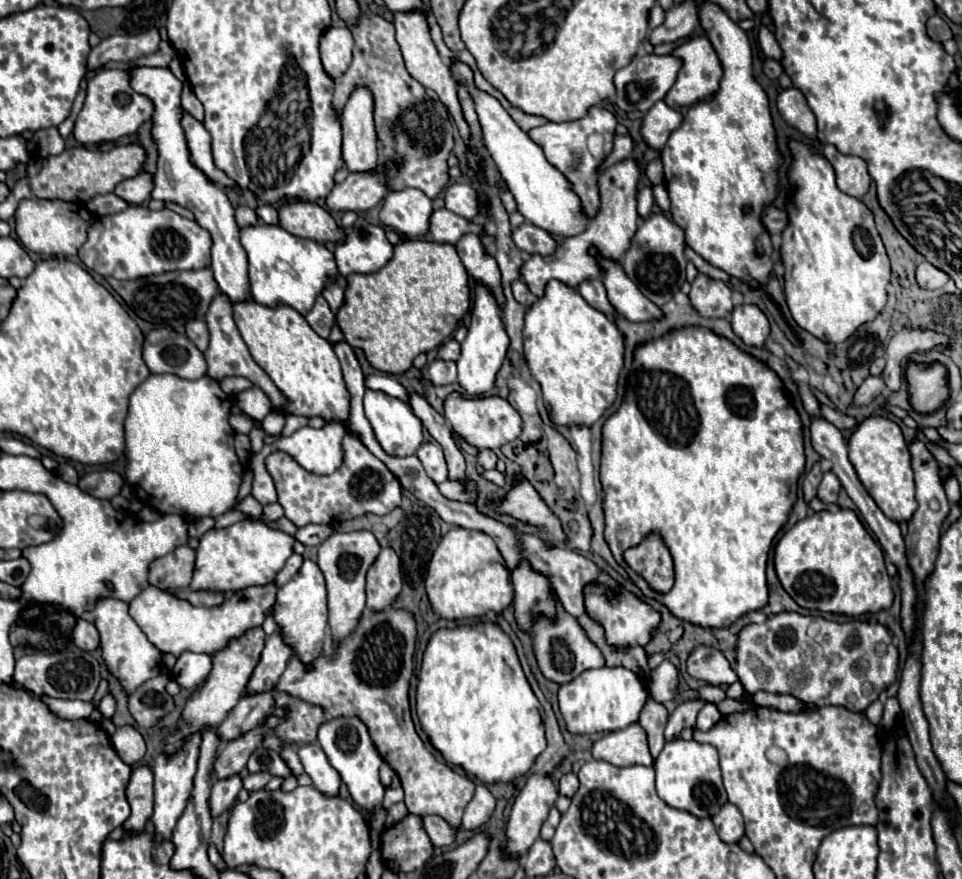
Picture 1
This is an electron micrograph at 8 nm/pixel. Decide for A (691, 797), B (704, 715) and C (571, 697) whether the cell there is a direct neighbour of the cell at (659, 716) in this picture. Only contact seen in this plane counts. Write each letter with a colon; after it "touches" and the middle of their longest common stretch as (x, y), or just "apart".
A: touches (660, 751)
B: apart
C: touches (642, 709)

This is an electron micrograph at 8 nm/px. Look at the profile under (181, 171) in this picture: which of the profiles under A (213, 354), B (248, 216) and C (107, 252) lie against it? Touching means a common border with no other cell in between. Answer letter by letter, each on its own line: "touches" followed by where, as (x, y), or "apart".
A: touches (226, 297)
B: touches (235, 219)
C: touches (211, 239)

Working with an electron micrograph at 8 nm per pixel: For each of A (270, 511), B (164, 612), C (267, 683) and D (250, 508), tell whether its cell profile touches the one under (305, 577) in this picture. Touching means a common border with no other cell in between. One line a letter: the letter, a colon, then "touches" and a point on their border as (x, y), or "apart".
A: apart
B: touches (275, 597)
C: touches (284, 642)
D: apart

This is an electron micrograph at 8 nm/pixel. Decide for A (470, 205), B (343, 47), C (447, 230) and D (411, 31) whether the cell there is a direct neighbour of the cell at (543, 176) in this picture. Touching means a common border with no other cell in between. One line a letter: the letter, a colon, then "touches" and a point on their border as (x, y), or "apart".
A: apart
B: apart
C: apart
D: touches (450, 74)

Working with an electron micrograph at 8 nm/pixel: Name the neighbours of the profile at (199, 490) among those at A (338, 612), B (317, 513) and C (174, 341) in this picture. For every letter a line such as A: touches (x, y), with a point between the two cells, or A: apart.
A: apart
B: apart
C: touches (178, 375)

